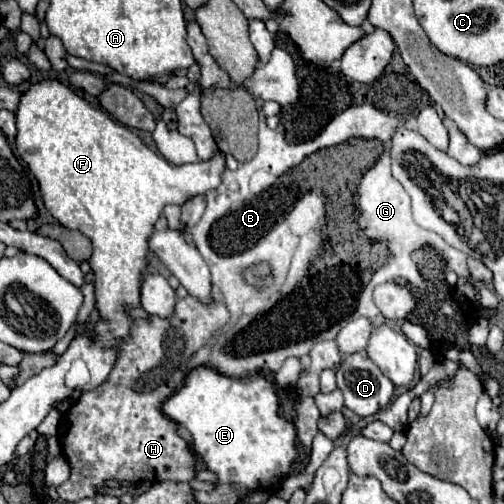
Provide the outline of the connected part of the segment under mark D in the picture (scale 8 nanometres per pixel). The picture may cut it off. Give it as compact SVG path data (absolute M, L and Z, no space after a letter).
M365 352L343 356L335 376L337 388L343 392L345 406L361 418L387 408L393 398L393 382L369 360Z

